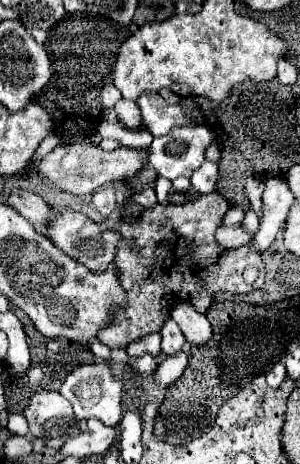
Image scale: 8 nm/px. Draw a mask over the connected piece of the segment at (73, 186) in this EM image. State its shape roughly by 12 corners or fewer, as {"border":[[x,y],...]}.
{"border":[[84,138],[56,146],[42,180],[72,194],[134,176],[148,152],[104,152]]}

